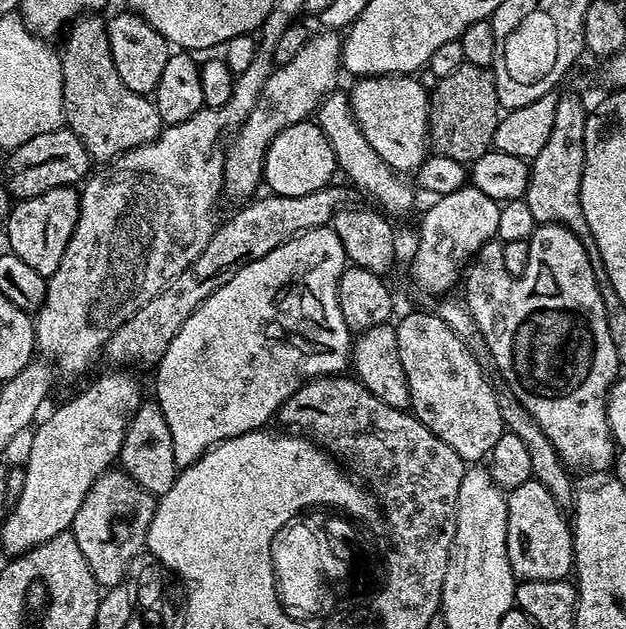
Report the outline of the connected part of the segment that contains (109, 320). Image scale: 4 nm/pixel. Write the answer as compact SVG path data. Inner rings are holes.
M261 48L254 63L236 77L232 97L226 104L214 111L207 107L199 109L190 115L190 119L161 128L153 141L123 153L105 164L101 173L93 172L83 182L79 190L80 214L74 235L70 235L70 243L66 243L58 271L47 278L46 299L34 317L36 349L44 352L41 354L45 358L56 357L54 365L59 372L61 369L68 377L86 372L92 360L101 356L114 331L118 331L118 327L122 327L122 323L139 309L146 307L154 295L161 293L175 277L186 271L186 267L190 267L190 263L194 263L194 259L198 259L198 255L202 255L202 251L206 251L206 243L210 243L218 228L216 204L224 193L228 125L239 127L244 124L250 111L254 111L254 103L273 68L271 48Z

